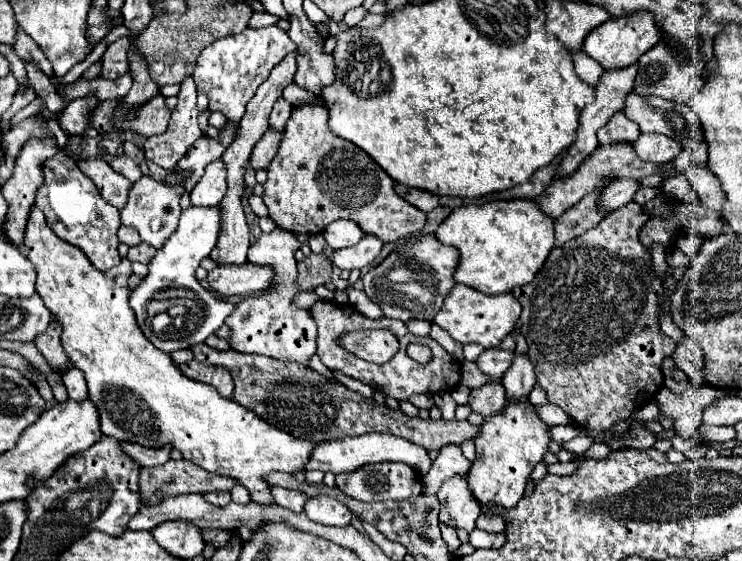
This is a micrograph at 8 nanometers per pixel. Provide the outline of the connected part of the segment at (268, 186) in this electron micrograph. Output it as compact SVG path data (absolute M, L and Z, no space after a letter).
M303 104L297 106L287 120L287 128L275 158L267 168L267 180L263 184L263 202L269 208L269 216L275 224L289 232L303 232L303 234L317 234L323 232L327 224L339 218L355 220L363 232L371 232L385 242L397 242L399 238L407 238L423 228L425 212L403 200L395 192L395 180L377 164L373 162L361 148L355 144L335 136L327 126L327 108L319 104Z

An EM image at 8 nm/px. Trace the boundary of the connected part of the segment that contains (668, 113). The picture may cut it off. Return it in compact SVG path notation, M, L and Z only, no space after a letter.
M633 92L625 100L623 112L639 124L641 132L665 134L679 142L683 148L695 146L703 140L703 128L699 116L687 106L669 100L643 100Z

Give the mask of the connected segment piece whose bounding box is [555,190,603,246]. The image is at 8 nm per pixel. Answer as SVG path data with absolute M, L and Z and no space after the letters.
M601 190L593 192L591 196L585 196L579 204L569 208L563 216L555 220L555 246L563 246L567 240L581 236L585 230L593 228L595 224L599 224L599 220L603 220L603 214L599 214L597 210L599 196Z

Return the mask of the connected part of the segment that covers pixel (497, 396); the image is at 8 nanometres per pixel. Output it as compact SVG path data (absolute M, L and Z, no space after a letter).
M487 382L479 388L473 388L469 394L469 406L481 416L491 416L503 410L507 402L505 388L501 382Z

